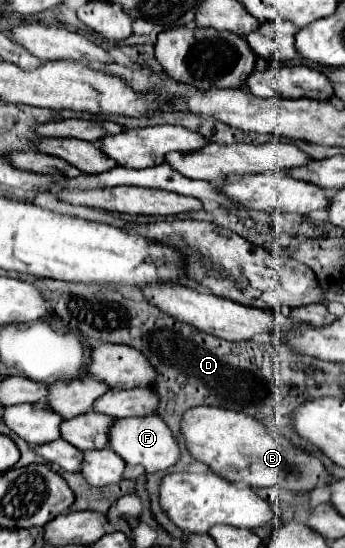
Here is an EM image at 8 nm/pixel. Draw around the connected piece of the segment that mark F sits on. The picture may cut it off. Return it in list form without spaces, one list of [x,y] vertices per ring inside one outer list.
[[[149,415],[149,417],[127,417],[127,419],[117,419],[115,425],[111,427],[111,437],[109,445],[117,455],[125,459],[127,465],[135,467],[141,465],[147,473],[157,473],[157,471],[167,471],[171,465],[175,465],[181,459],[181,449],[177,439],[173,437],[171,429],[159,415]]]

